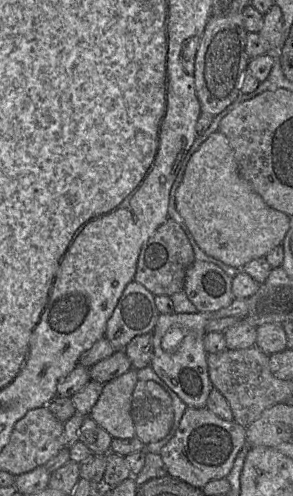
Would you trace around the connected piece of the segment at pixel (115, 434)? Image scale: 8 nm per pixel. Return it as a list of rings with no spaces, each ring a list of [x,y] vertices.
[[[131,368],[126,373],[105,383],[89,414],[89,417],[113,438],[135,437],[131,402],[133,390],[139,380],[137,370],[139,369]]]

